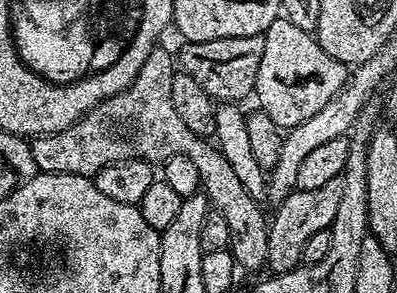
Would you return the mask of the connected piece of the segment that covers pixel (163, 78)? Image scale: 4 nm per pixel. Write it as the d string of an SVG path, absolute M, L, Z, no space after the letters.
M164 46L154 48L152 54L143 62L139 74L128 85L129 89L119 90L114 96L94 104L91 111L80 120L70 123L62 132L41 136L30 143L31 153L39 172L55 174L79 174L94 177L107 166L118 164L120 160L148 160L150 164L160 165L175 154L183 154L195 162L204 195L209 197L212 211L227 222L231 230L229 251L238 269L257 272L269 263L267 242L269 241L269 220L262 205L243 187L231 162L223 158L221 149L206 137L191 134L183 118L171 103L171 82L175 71L175 56Z

